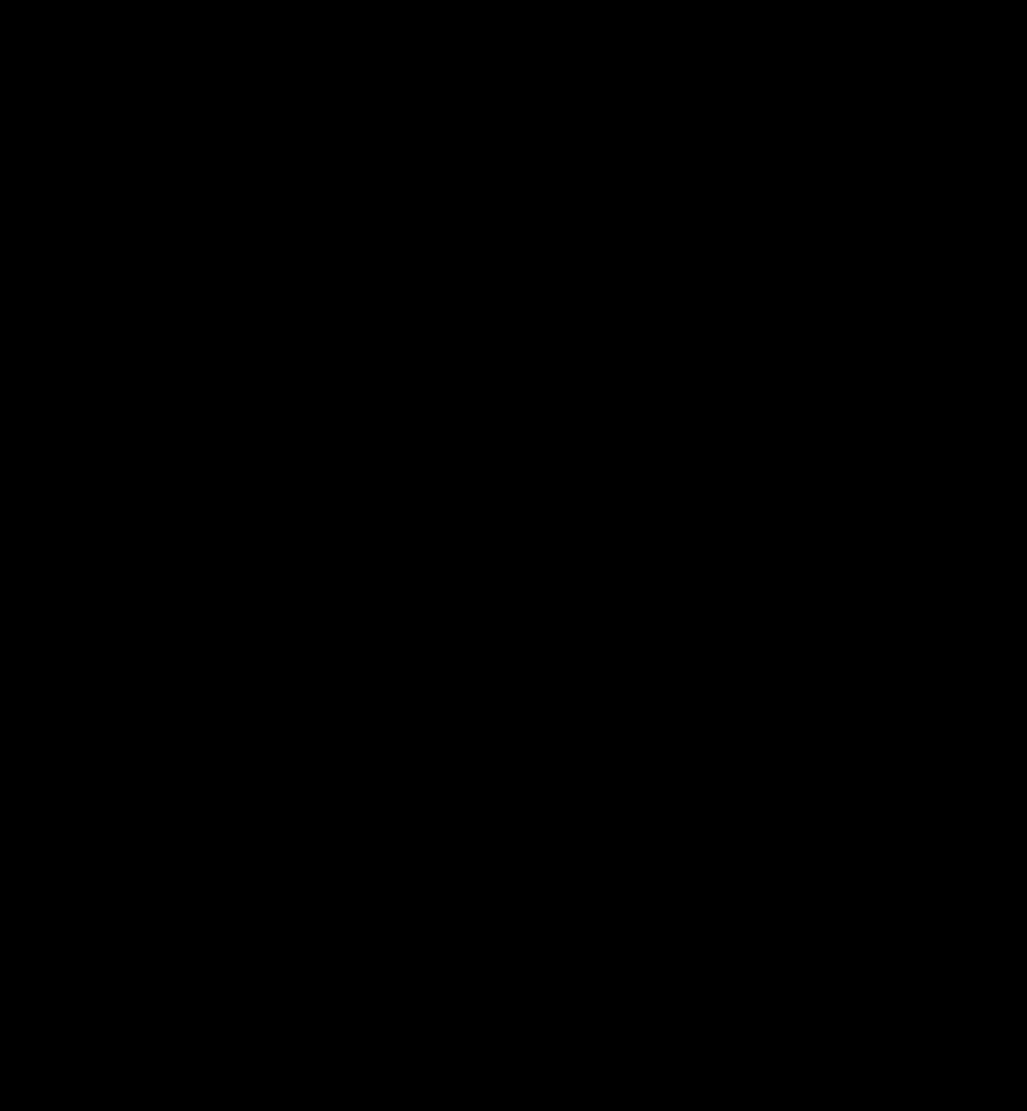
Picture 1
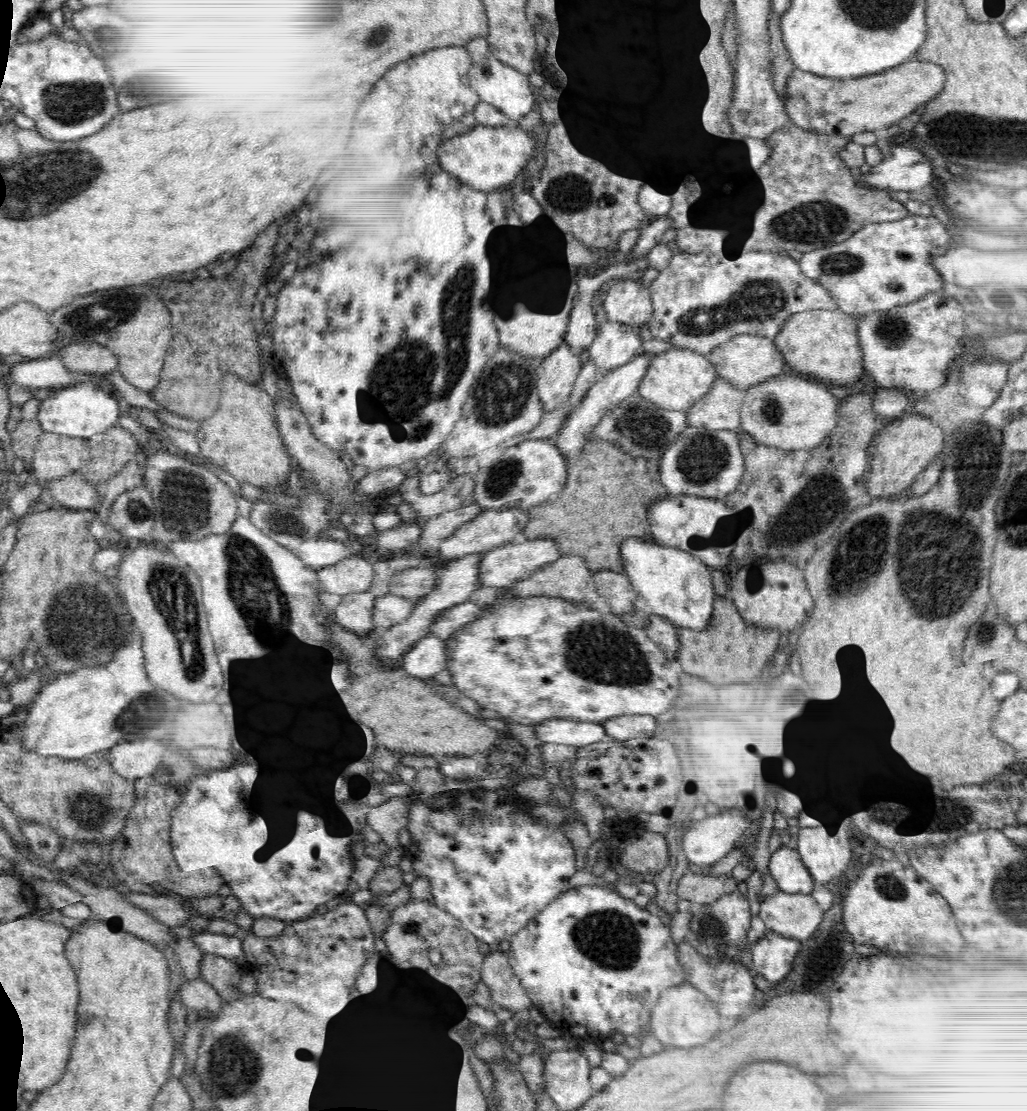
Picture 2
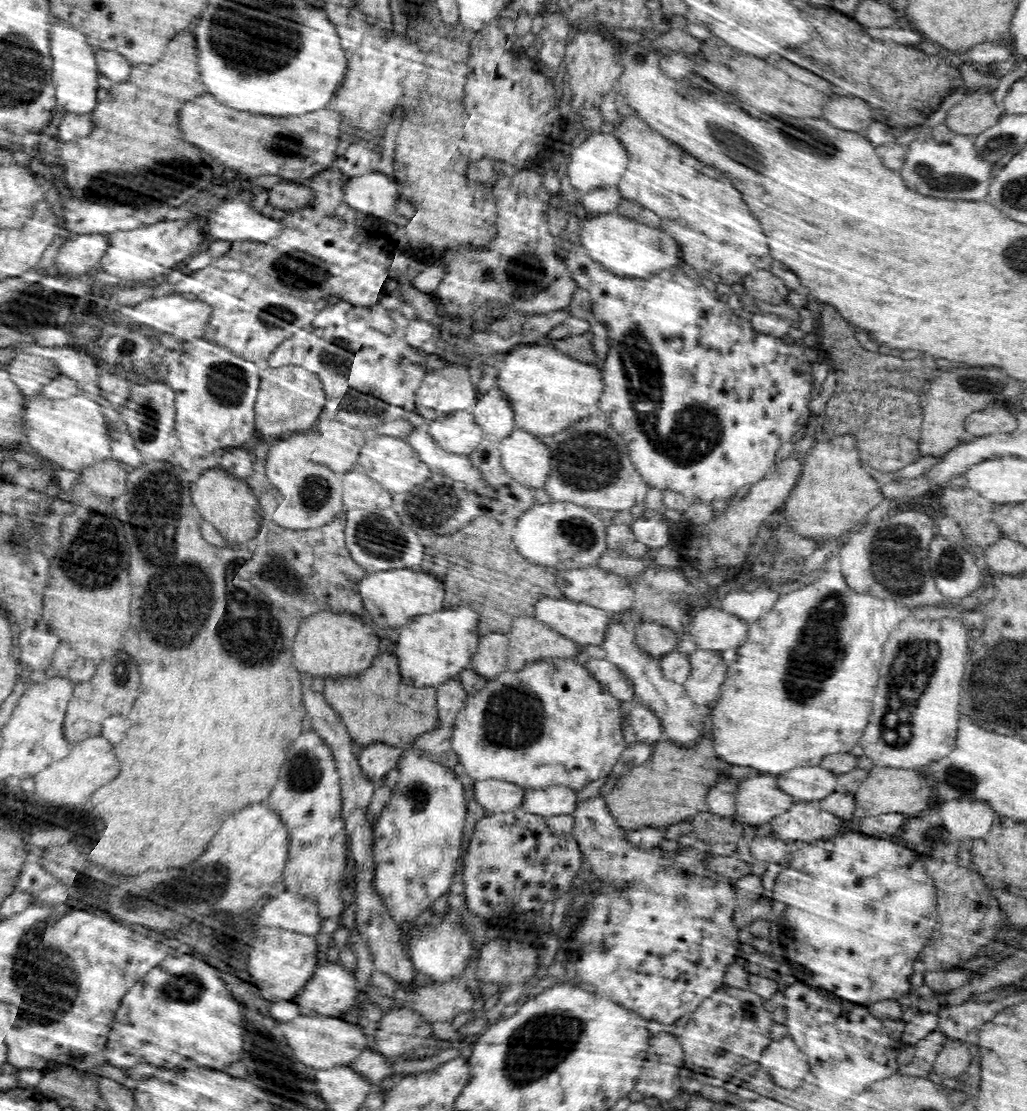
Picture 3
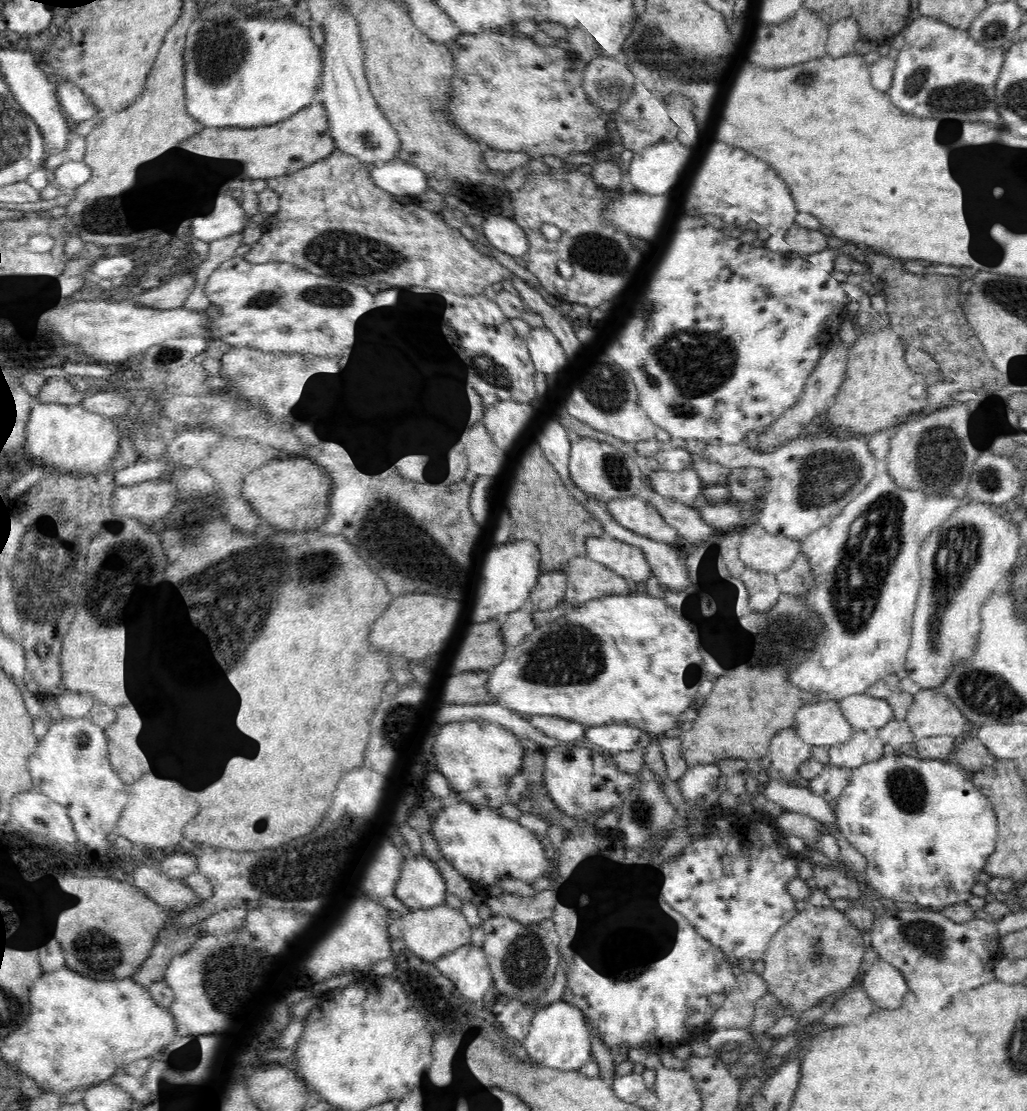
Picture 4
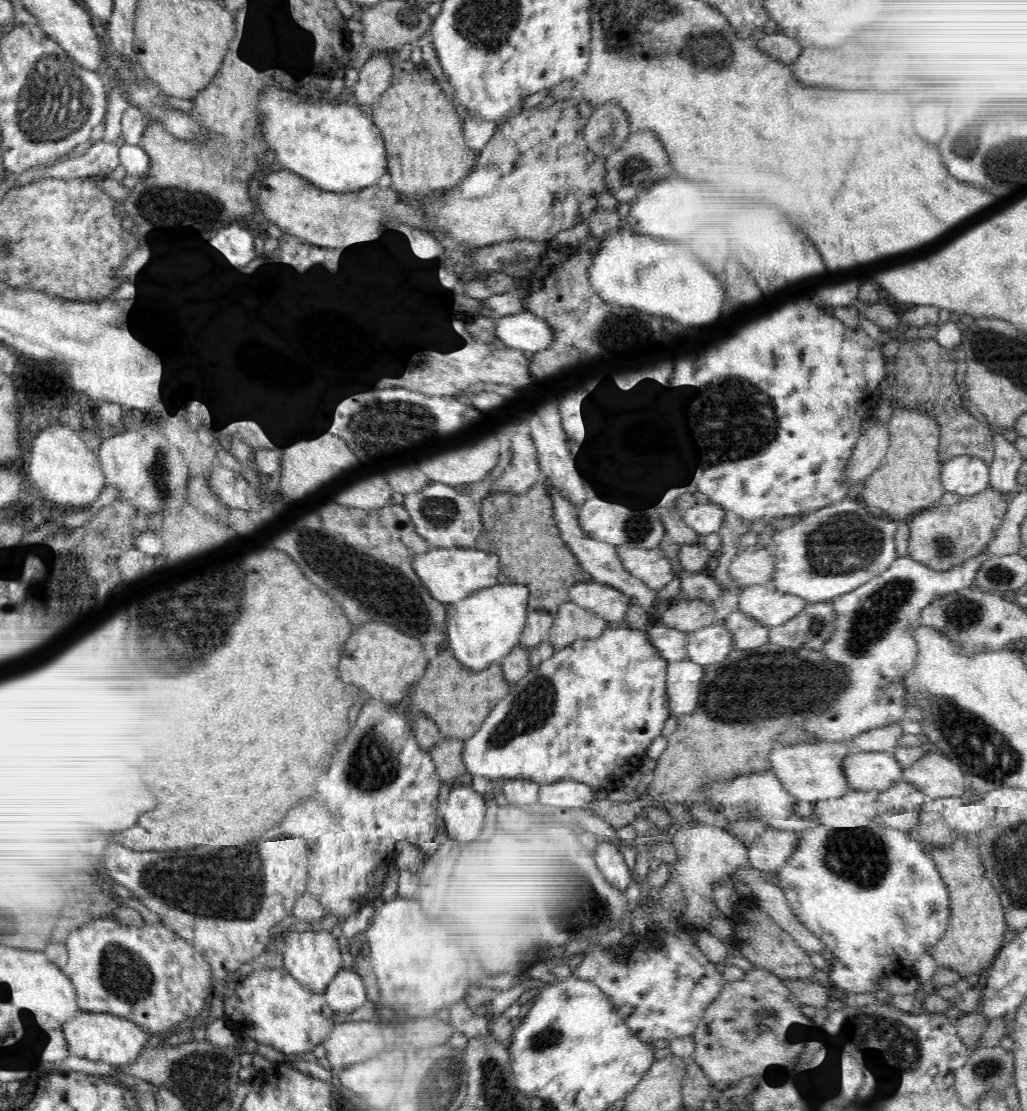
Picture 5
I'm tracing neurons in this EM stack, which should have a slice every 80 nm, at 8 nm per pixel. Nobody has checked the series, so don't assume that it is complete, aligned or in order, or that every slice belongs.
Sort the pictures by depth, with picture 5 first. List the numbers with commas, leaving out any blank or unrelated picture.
5, 4, 2, 3

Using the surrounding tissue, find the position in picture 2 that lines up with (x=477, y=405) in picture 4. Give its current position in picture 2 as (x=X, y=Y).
(x=719, y=361)

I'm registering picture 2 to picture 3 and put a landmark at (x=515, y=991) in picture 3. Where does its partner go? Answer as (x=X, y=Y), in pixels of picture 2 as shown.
(x=633, y=883)

